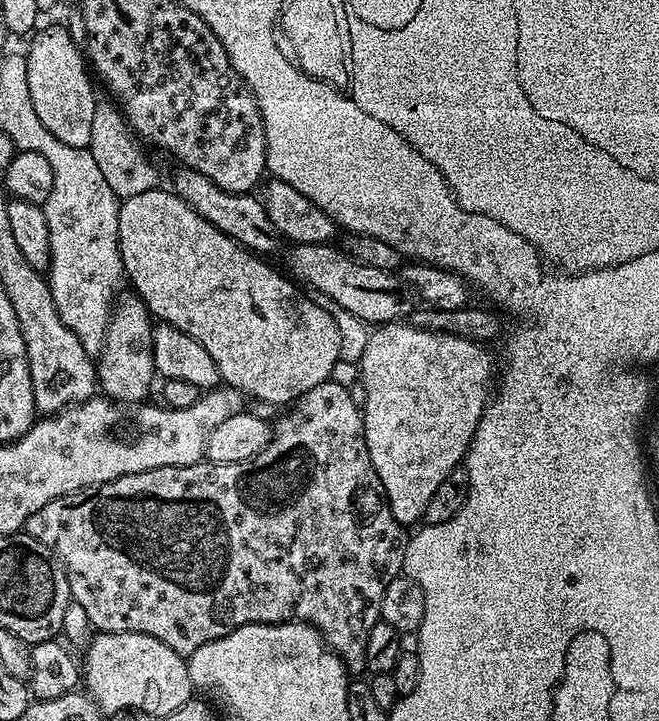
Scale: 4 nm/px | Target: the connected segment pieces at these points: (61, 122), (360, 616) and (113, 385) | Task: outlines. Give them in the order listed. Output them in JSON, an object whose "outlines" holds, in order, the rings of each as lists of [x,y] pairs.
{"outlines":[[[[42,28],[27,41],[28,52],[24,56],[30,102],[34,102],[38,118],[42,118],[42,126],[46,126],[58,142],[66,142],[66,146],[75,148],[87,148],[98,94],[92,89],[93,77],[84,73],[85,53],[78,40],[76,45],[75,38],[66,29]]],[[[330,378],[325,384],[314,386],[314,390],[310,390],[304,396],[301,396],[299,400],[295,401],[287,409],[287,412],[288,416],[282,417],[277,424],[274,424],[272,428],[272,439],[269,440],[267,446],[258,454],[254,454],[242,462],[230,462],[229,464],[201,462],[199,464],[187,464],[186,466],[178,466],[175,464],[174,466],[162,466],[154,470],[146,470],[138,474],[126,474],[122,478],[114,478],[105,484],[97,484],[95,488],[85,488],[78,492],[72,492],[69,496],[54,498],[50,502],[46,502],[46,506],[42,506],[42,510],[30,514],[26,525],[28,535],[38,538],[43,544],[47,544],[55,552],[56,557],[60,559],[60,565],[64,568],[64,573],[67,574],[68,581],[70,582],[70,590],[72,591],[72,600],[74,601],[75,607],[77,604],[84,611],[85,618],[93,624],[93,629],[96,632],[113,632],[114,634],[137,632],[138,634],[146,634],[147,636],[158,638],[158,642],[166,642],[166,646],[170,646],[170,650],[174,650],[178,655],[187,658],[194,654],[194,650],[198,650],[198,646],[206,646],[206,642],[214,642],[218,638],[222,638],[226,634],[230,634],[247,624],[286,624],[289,622],[299,622],[302,624],[311,624],[312,627],[320,632],[320,637],[336,653],[336,657],[342,661],[349,673],[360,674],[360,672],[363,673],[365,671],[366,638],[370,638],[370,630],[376,625],[377,620],[380,619],[382,594],[386,590],[386,586],[390,586],[393,578],[401,575],[404,567],[406,528],[405,525],[399,524],[394,518],[394,514],[390,510],[390,502],[384,493],[384,487],[380,485],[380,479],[374,470],[374,462],[370,462],[370,450],[366,450],[366,442],[364,441],[364,418],[357,397],[355,400],[342,385],[335,384],[335,379]]],[[[135,294],[117,295],[112,316],[108,319],[108,333],[104,348],[98,357],[98,388],[107,399],[118,400],[121,404],[134,404],[145,399],[157,379],[152,353],[153,317],[140,297]]]]}

